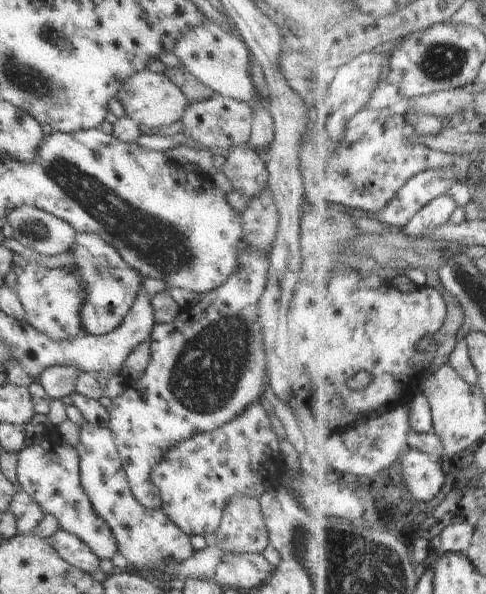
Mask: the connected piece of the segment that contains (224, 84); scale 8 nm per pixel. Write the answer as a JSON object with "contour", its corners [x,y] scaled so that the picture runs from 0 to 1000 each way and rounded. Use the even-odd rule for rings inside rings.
{"contour":[[[420,27],[420,40],[377,56],[354,84],[377,111],[440,157],[523,178],[535,167],[514,128],[516,91],[484,52],[467,52]]]}

